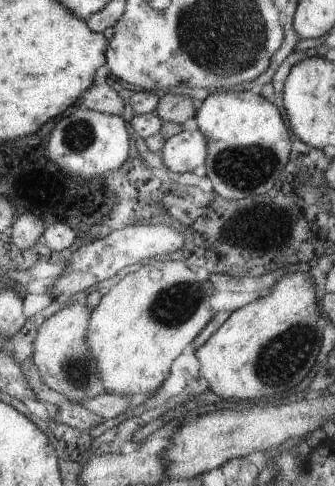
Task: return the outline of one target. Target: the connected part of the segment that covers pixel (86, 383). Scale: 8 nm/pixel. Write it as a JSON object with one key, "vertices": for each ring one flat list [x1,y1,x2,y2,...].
{"vertices":[[84,303,66,305,43,321,33,341,33,358,44,381,70,401,81,402,107,393,86,339,92,312,93,309]]}

